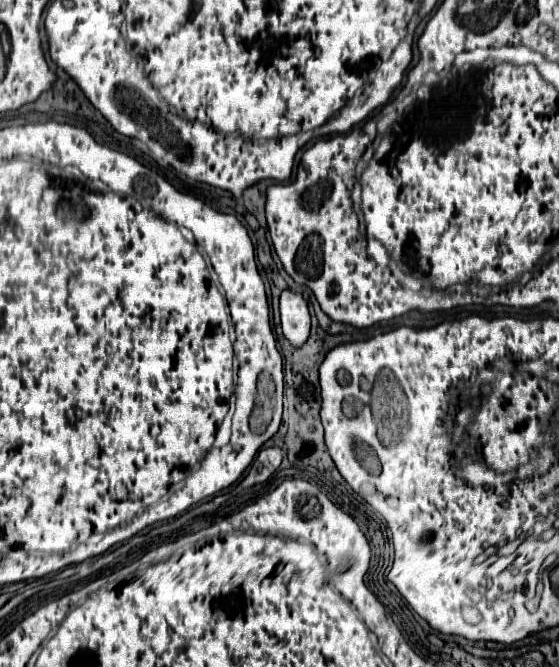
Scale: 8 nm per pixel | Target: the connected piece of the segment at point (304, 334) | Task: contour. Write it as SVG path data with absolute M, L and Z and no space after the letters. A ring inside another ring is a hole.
M284 291L280 297L280 319L282 333L292 347L302 347L310 335L310 313L308 303L302 295Z

